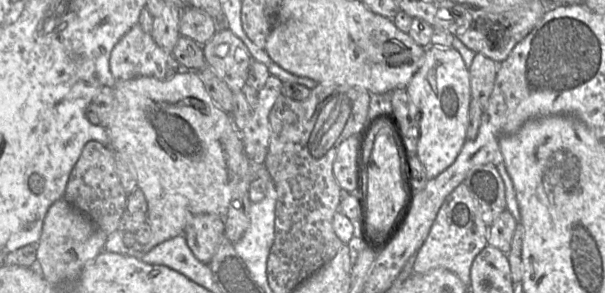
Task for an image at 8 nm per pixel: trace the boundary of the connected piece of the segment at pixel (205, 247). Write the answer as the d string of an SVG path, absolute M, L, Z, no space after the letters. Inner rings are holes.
M197 214L187 221L183 236L194 256L209 264L224 236L224 216Z

